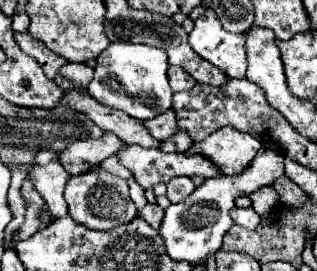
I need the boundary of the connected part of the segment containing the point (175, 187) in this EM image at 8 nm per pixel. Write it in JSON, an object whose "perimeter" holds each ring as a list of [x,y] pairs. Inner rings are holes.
{"perimeter":[[[179,176],[179,178],[173,178],[167,182],[167,198],[173,204],[185,200],[193,190],[195,190],[195,186],[193,186],[191,178],[185,178],[185,176]]]}

